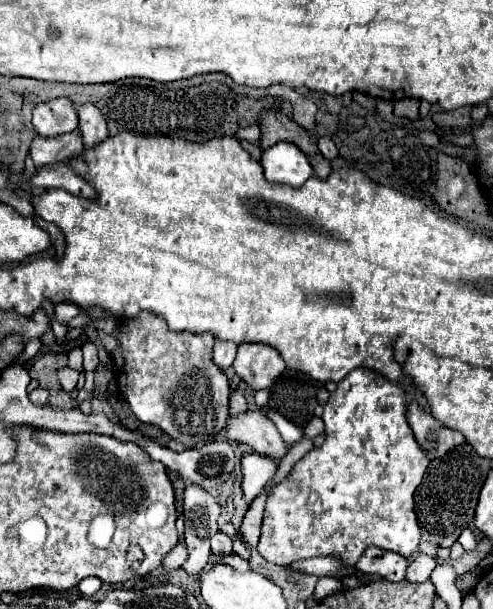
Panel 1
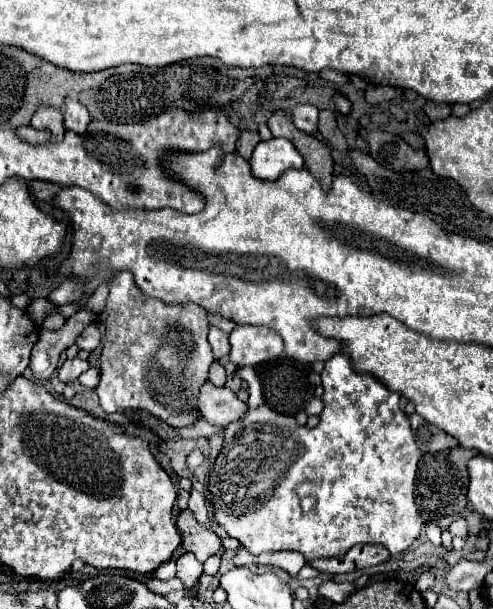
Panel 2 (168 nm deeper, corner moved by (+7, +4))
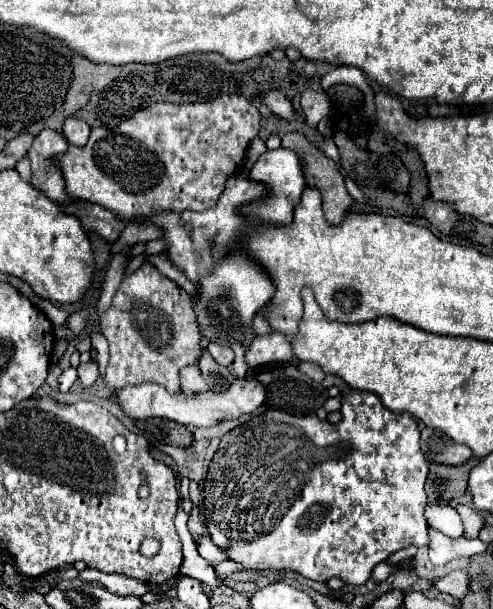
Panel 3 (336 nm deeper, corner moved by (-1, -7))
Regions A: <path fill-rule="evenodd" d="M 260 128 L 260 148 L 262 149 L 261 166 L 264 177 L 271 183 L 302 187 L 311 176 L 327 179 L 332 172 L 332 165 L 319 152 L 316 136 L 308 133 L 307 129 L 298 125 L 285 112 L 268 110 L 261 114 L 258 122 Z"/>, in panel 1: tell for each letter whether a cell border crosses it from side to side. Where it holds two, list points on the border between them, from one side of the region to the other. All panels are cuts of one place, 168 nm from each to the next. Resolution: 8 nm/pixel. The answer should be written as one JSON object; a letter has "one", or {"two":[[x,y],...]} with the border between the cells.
{"A":{"two":[[262,150],[275,142],[287,141],[294,143],[306,156],[314,175]]}}

